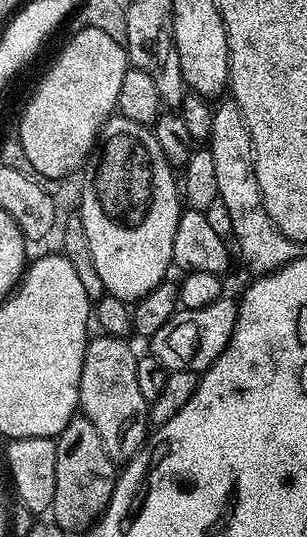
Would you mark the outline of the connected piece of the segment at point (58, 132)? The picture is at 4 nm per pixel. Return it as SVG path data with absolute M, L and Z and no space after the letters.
M82 27L76 29L76 34L68 40L63 46L63 51L55 58L55 63L47 70L47 75L39 82L39 87L31 94L31 99L27 102L27 107L23 110L23 115L19 118L19 129L17 129L18 138L21 140L21 148L25 148L25 156L29 156L29 164L32 171L39 178L49 177L53 178L66 178L74 175L75 169L82 164L83 161L88 161L89 155L92 153L93 147L96 145L99 137L99 131L102 130L103 125L106 124L108 118L116 113L119 105L119 93L121 92L121 80L125 80L125 72L129 69L129 59L127 52L122 41L114 38L113 34L101 31L99 28Z

